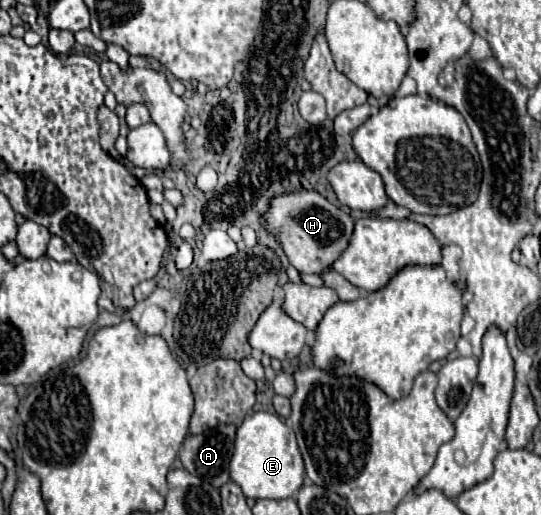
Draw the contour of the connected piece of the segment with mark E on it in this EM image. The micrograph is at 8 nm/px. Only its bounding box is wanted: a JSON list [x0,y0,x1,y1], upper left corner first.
[231,412,303,498]

